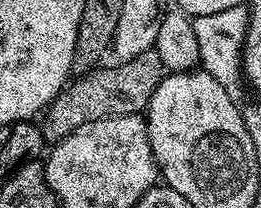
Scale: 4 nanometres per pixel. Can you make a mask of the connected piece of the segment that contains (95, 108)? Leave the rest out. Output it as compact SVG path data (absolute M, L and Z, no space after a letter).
M154 49L137 53L137 57L124 59L114 64L116 67L100 65L87 75L72 78L64 86L57 98L47 108L41 121L43 137L46 142L63 140L81 125L98 119L108 119L118 115L138 115L146 112L153 93L161 85L165 68L161 57Z

